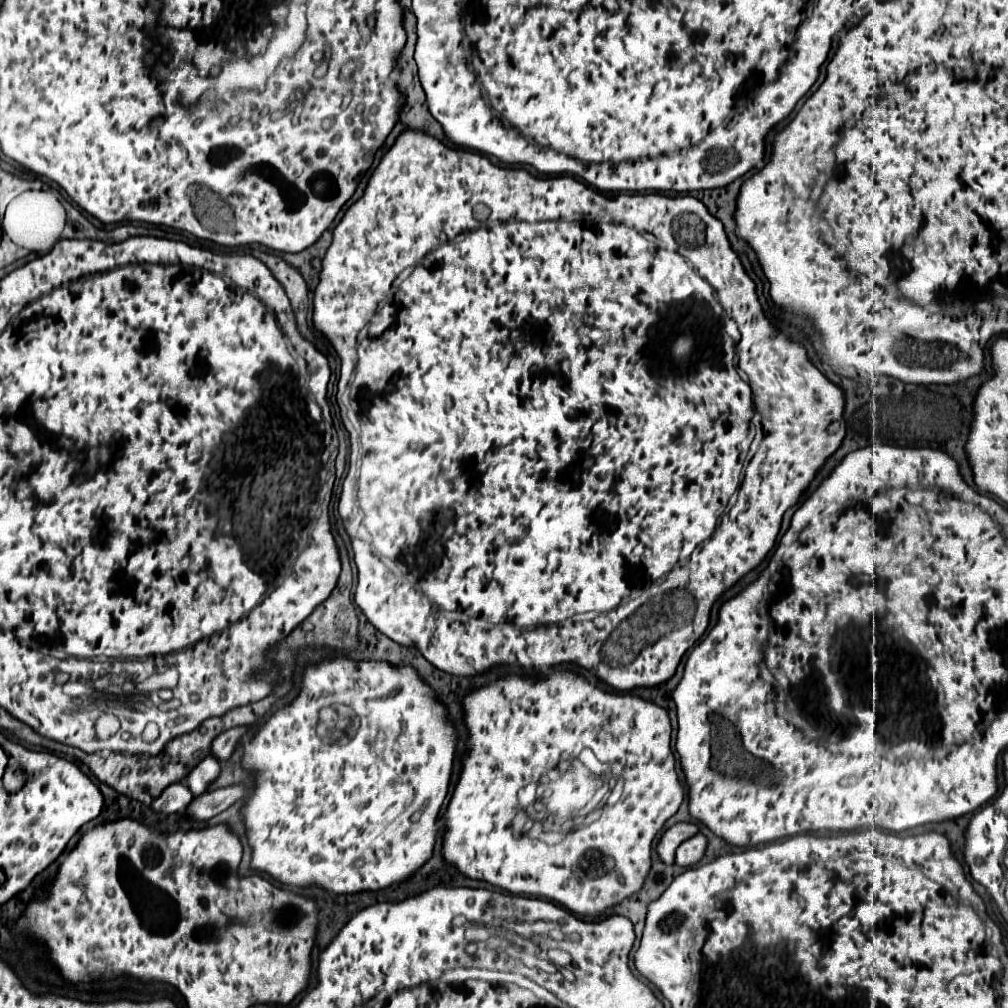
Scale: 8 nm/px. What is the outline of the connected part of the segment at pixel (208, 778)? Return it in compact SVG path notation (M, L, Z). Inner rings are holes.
M209 756L191 770L191 774L187 778L187 786L191 788L191 792L195 796L201 796L219 778L219 774L221 774L221 762L217 762L215 756Z

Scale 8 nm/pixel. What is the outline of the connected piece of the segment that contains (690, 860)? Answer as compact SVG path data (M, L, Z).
M699 832L695 834L693 838L685 840L679 848L677 848L677 856L675 856L675 864L677 866L683 866L683 868L689 868L693 864L697 864L703 854L707 850L707 838Z

